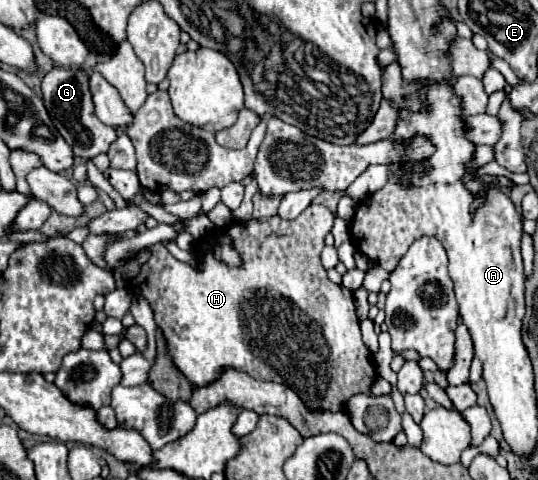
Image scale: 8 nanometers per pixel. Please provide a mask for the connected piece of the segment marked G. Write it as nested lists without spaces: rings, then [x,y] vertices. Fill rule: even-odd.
[[[54,68],[42,80],[42,94],[44,106],[62,134],[62,138],[74,148],[78,158],[94,158],[102,152],[108,152],[110,144],[118,138],[118,132],[106,124],[102,124],[94,114],[92,92],[88,82],[88,72],[84,68]]]

